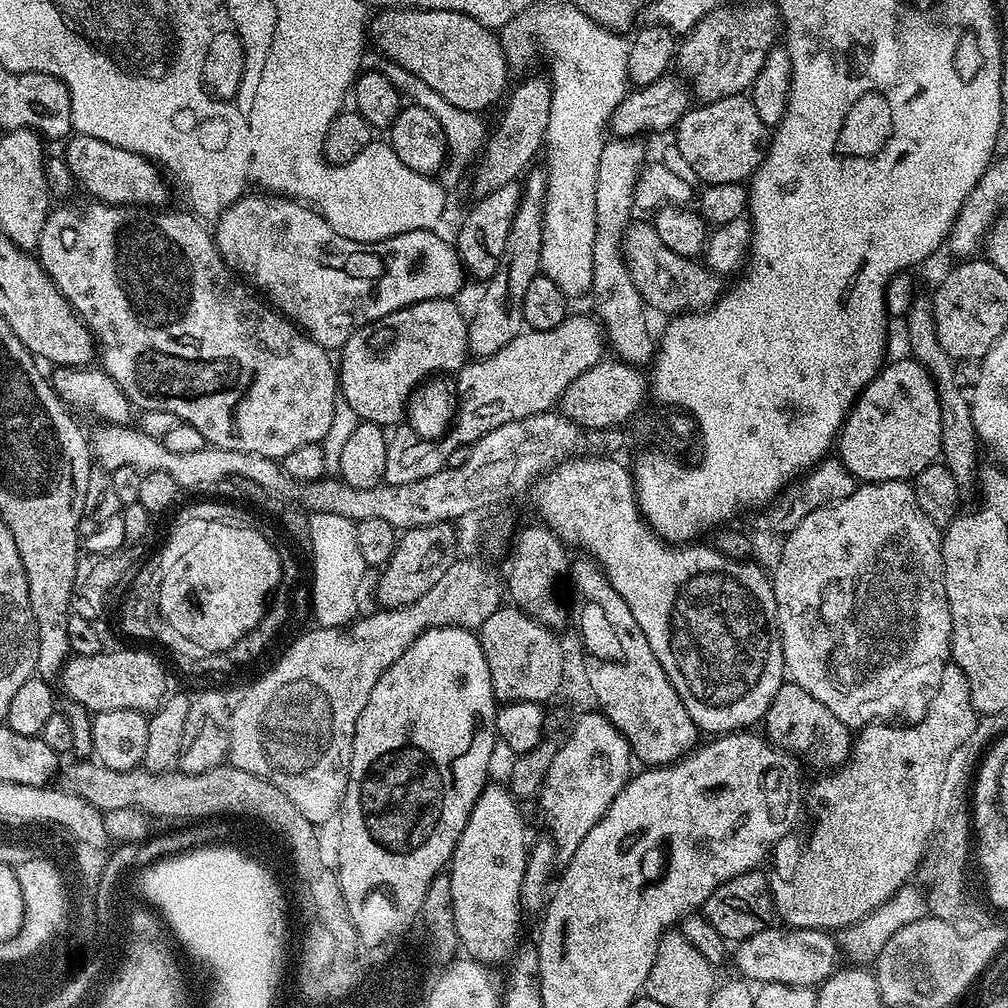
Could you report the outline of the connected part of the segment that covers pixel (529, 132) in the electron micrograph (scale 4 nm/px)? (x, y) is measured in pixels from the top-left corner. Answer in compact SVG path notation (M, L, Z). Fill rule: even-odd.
M532 76L520 86L513 87L504 114L494 131L489 133L478 163L475 165L476 181L472 184L473 197L489 196L498 186L515 184L525 175L528 165L545 145L552 101L551 83L543 76Z

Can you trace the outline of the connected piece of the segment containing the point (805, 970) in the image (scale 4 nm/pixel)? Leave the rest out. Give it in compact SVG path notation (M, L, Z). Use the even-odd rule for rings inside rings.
M769 926L754 934L748 940L735 945L736 968L745 981L762 984L789 984L799 988L819 986L837 971L836 956L838 944L827 931L819 928L790 928L787 926ZM814 946L820 948L820 960L824 956L824 972L814 968Z

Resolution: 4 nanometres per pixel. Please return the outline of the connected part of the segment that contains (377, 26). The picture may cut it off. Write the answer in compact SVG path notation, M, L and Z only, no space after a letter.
M385 8L371 17L370 40L389 60L422 78L431 90L437 91L447 102L461 110L487 113L487 108L498 103L500 95L504 96L509 91L510 65L504 56L499 35L466 14L429 8Z

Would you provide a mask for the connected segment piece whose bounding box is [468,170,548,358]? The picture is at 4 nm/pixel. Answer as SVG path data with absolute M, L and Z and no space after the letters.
M529 171L522 180L518 214L514 214L514 226L510 226L510 238L506 238L506 250L495 274L483 285L484 293L476 304L476 313L468 320L468 351L473 357L483 358L498 354L514 337L525 331L523 299L530 282L541 275L542 230L544 229L544 199L547 175L543 171Z

